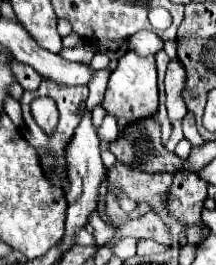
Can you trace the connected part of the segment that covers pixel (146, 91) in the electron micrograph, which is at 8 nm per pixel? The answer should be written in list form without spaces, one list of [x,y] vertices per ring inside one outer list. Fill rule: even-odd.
[[[126,52],[118,60],[118,68],[112,72],[112,76],[108,80],[108,88],[106,88],[106,94],[104,94],[104,100],[102,100],[102,108],[106,110],[106,114],[116,118],[120,132],[124,132],[124,128],[130,126],[130,122],[138,122],[138,120],[154,116],[156,110],[158,110],[154,56],[140,58],[134,52]]]

